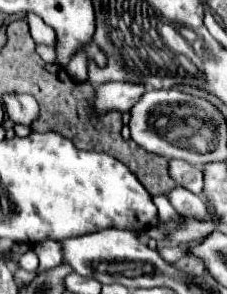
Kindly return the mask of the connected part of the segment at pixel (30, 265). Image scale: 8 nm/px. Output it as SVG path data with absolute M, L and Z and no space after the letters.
M33 247L19 257L19 267L25 271L35 271L39 267L39 259L37 259L37 253L33 251Z

